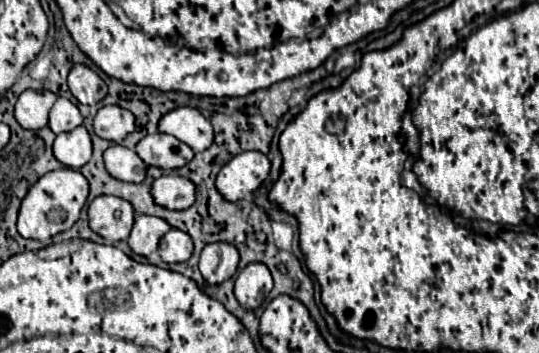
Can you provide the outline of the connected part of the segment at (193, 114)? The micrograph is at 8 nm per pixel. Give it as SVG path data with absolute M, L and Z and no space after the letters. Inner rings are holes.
M179 107L163 115L159 121L159 131L177 137L193 151L205 151L213 143L211 123L193 107Z

